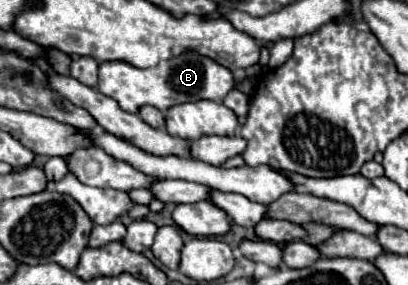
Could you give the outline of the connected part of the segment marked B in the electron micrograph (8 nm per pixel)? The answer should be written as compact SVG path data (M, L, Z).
M183 53L179 57L173 57L171 61L165 61L163 65L155 69L139 69L133 65L127 65L123 61L109 61L107 65L99 65L99 85L97 89L103 95L113 97L121 109L129 113L137 113L143 105L153 105L161 111L187 103L187 101L199 101L199 99L211 99L211 101L223 101L225 95L235 87L233 73L219 63L215 63L209 57L203 57L199 53Z

